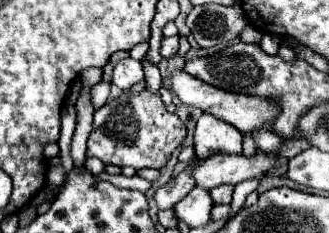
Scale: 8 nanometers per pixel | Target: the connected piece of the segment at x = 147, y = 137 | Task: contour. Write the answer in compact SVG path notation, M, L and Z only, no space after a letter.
M127 90L95 110L93 130L87 140L87 156L99 158L103 164L115 164L121 168L163 168L171 154L183 144L185 136L185 124L177 114L167 112L159 92L141 90L139 94L133 94Z

